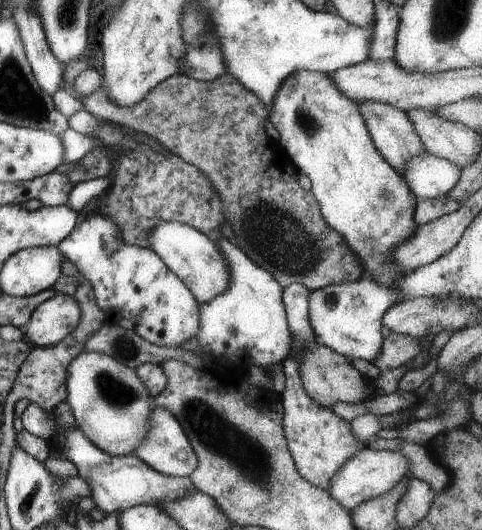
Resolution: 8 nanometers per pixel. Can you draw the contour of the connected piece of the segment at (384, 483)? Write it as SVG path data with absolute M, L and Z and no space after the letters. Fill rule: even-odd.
M366 446L361 448L355 456L351 456L329 478L329 488L326 491L339 506L345 510L352 510L360 502L367 502L367 500L389 492L391 488L397 486L399 480L407 476L409 476L409 464L407 464L407 458L403 458L403 454L395 450L373 450Z

